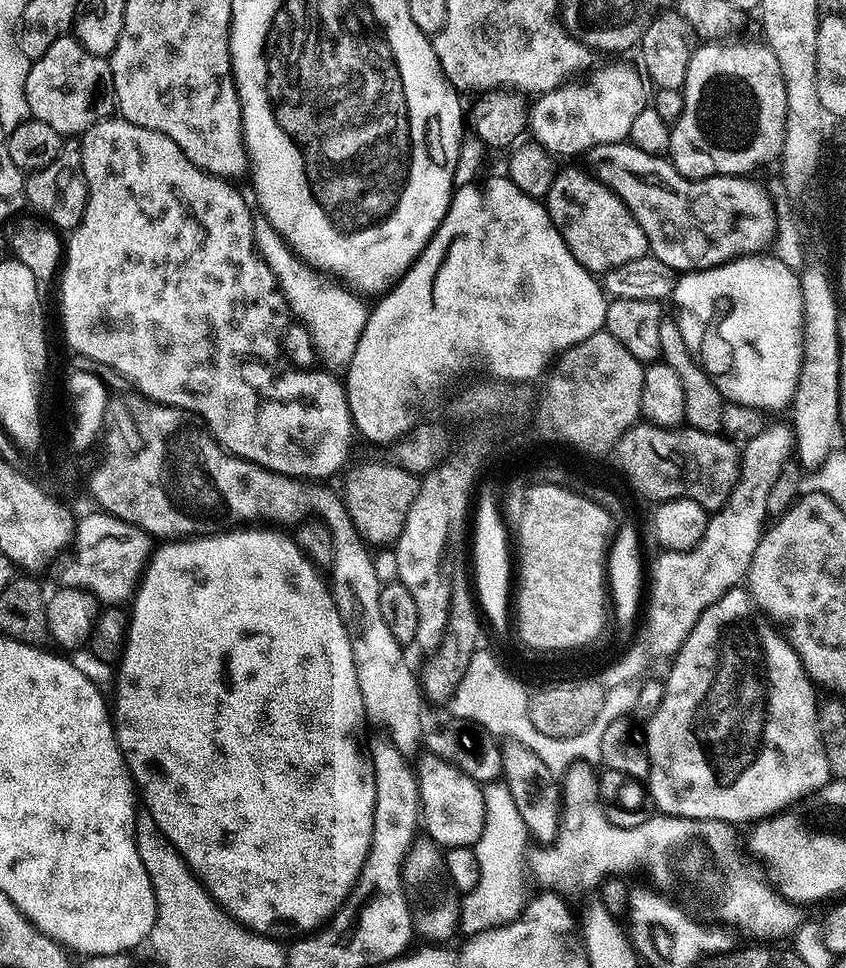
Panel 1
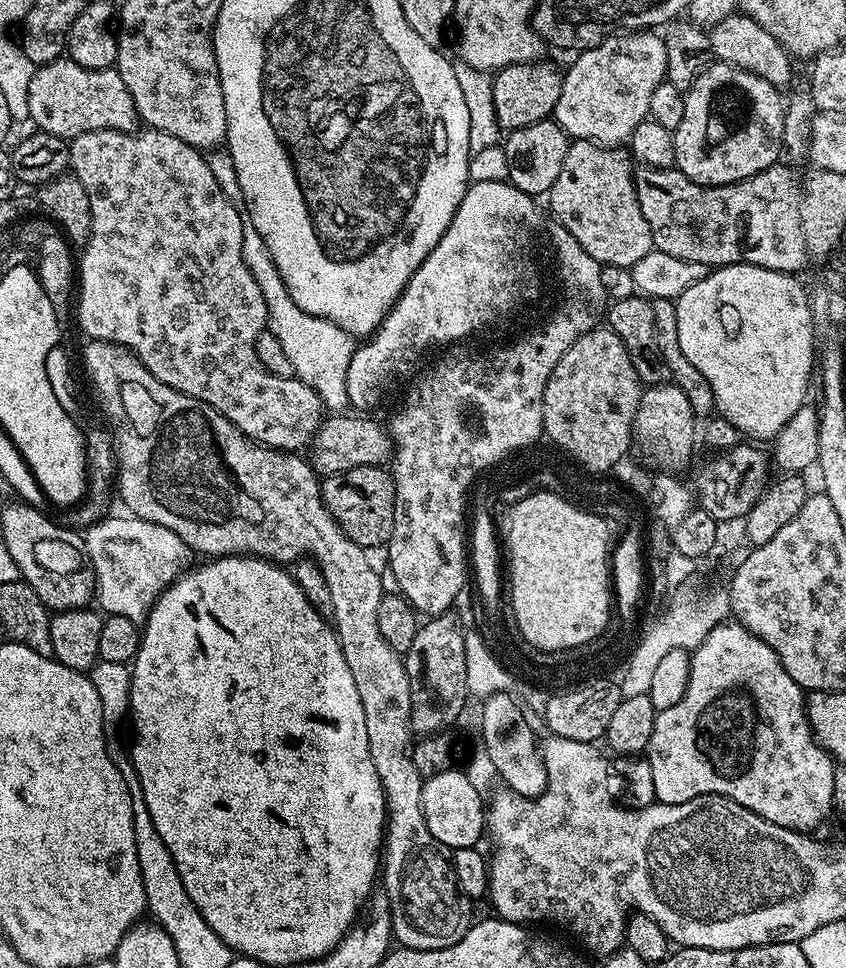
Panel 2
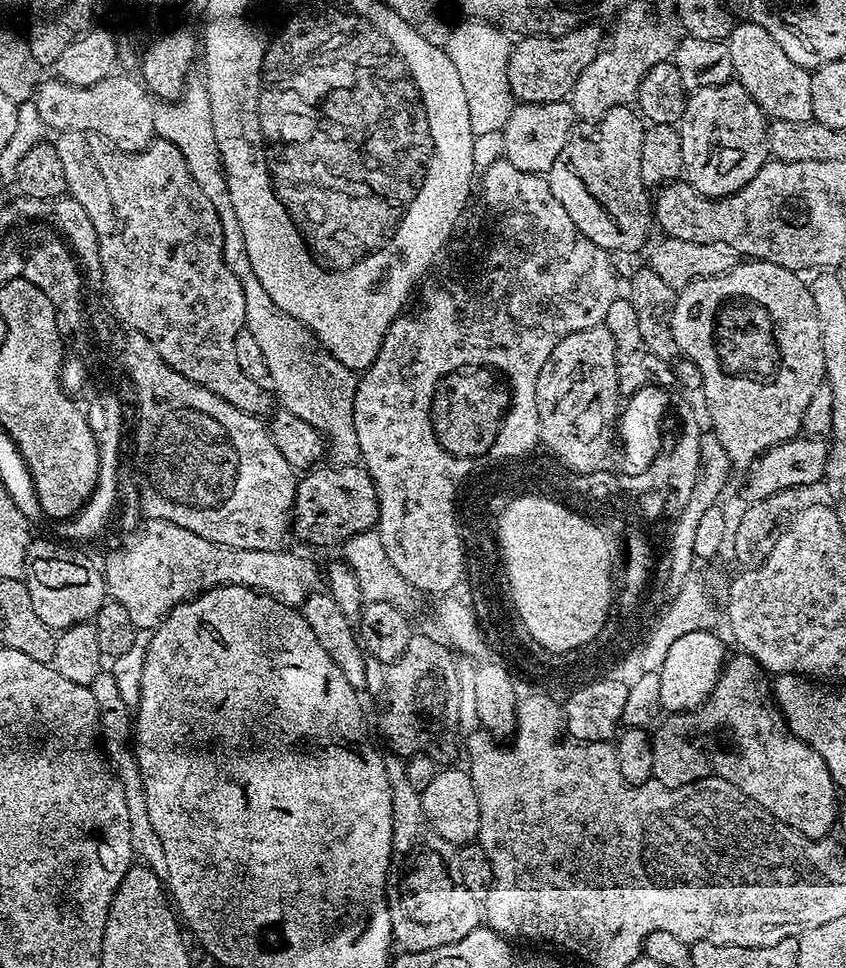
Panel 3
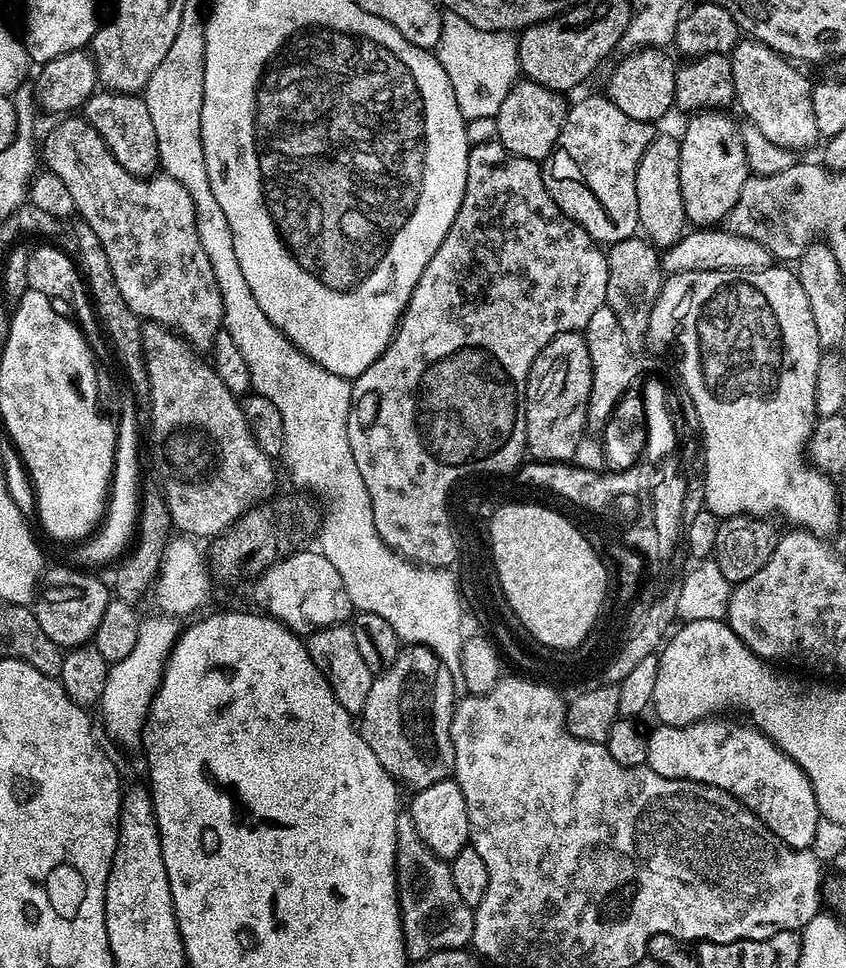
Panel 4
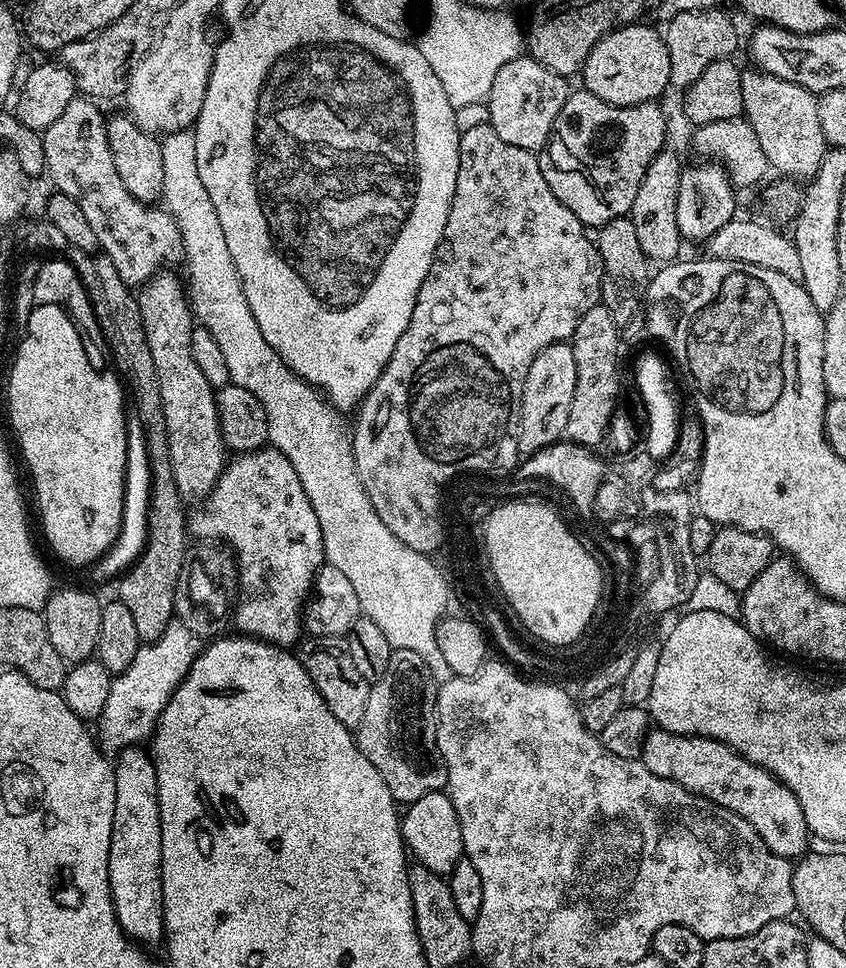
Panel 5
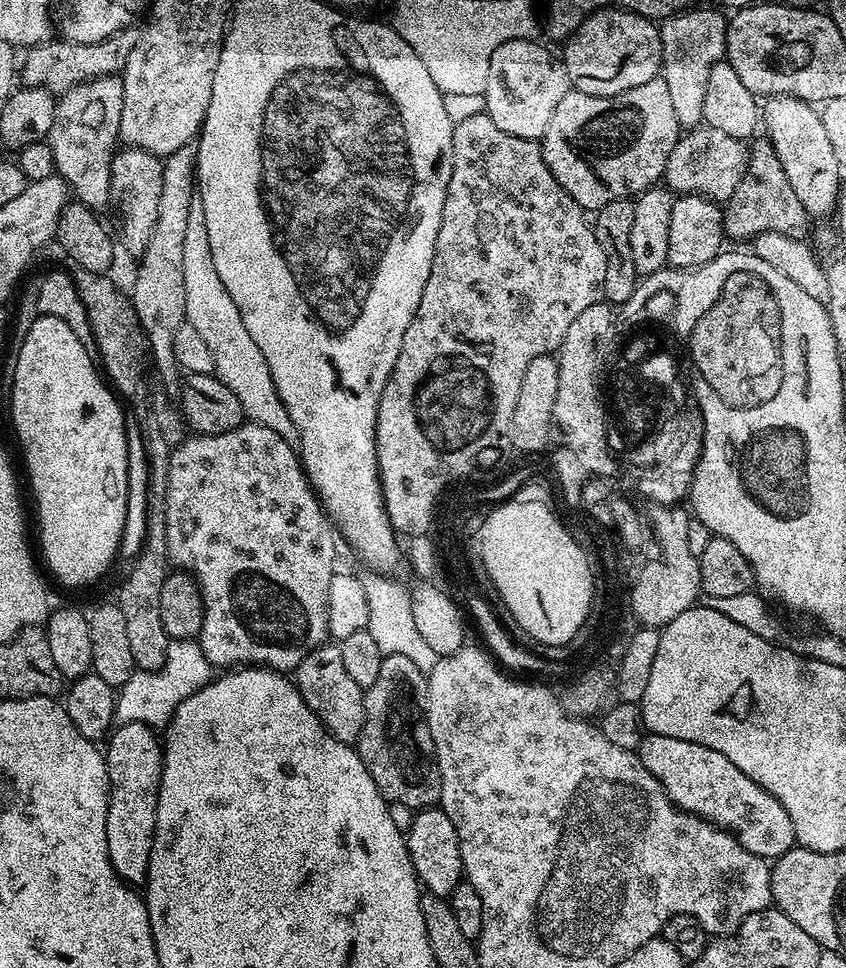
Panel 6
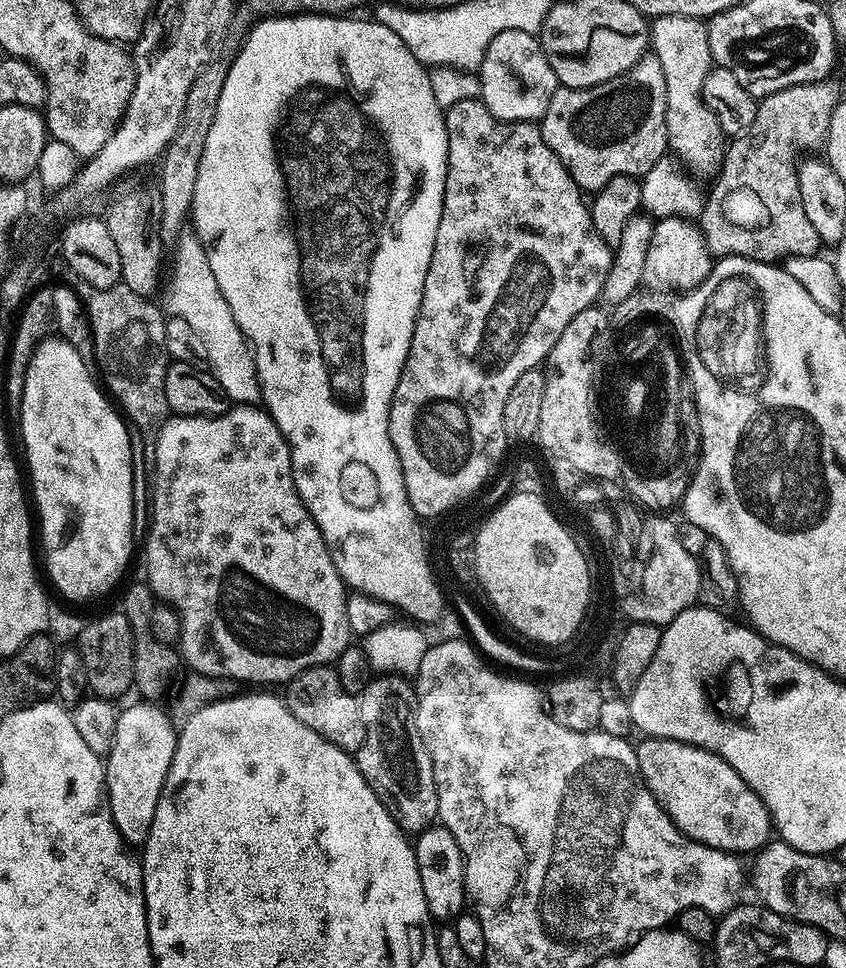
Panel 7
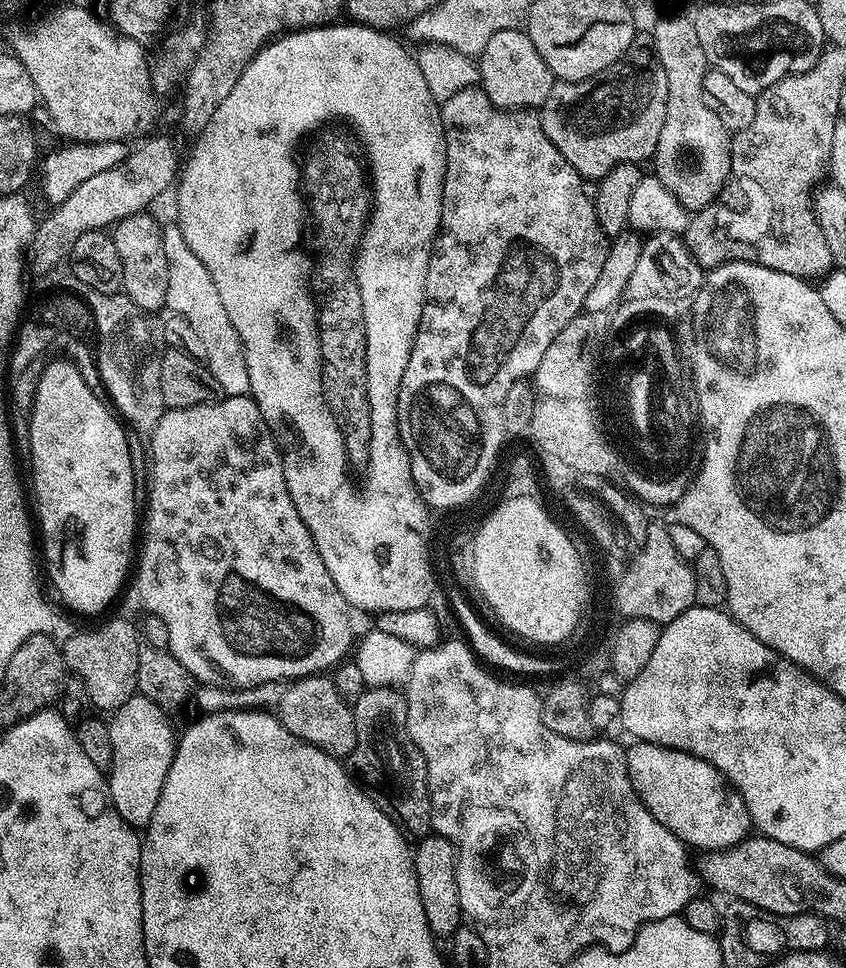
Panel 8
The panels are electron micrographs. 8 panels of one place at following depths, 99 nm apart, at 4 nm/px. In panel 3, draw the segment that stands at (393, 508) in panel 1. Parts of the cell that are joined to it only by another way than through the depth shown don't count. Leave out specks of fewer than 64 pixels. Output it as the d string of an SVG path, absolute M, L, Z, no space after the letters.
M341 464L331 466L332 468L322 467L316 466L307 474L299 477L296 486L296 506L290 521L290 528L294 536L296 532L298 539L305 540L308 544L317 544L320 548L328 548L331 544L343 546L350 538L354 538L363 532L373 531L379 525L380 510L376 487L368 471L363 466L356 464Z

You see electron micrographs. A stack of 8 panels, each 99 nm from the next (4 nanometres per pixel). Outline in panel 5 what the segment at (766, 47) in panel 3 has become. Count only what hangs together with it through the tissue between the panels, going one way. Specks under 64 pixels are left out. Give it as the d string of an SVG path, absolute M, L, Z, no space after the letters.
M759 70L741 71L743 115L749 126L758 134L758 143L766 153L769 165L784 178L811 178L827 154L829 145L822 134L822 122L818 118L816 96L794 82L774 78Z

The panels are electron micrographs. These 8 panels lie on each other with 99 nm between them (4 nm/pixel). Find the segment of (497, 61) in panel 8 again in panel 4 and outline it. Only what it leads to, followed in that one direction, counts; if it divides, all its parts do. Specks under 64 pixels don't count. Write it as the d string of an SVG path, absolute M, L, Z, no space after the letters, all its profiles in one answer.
M527 78L516 82L506 94L505 101L495 116L498 143L522 158L530 158L537 162L547 161L568 116L570 104L564 100L567 99L561 93L546 86L538 86Z

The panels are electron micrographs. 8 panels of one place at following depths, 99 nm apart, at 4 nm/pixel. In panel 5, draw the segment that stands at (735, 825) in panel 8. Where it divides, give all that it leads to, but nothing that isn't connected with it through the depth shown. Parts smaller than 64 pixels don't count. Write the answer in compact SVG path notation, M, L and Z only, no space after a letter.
M653 727L646 738L642 763L658 778L678 782L678 786L694 795L746 818L774 854L799 858L809 851L810 833L798 798L774 773L739 756L729 744L705 736L679 736Z

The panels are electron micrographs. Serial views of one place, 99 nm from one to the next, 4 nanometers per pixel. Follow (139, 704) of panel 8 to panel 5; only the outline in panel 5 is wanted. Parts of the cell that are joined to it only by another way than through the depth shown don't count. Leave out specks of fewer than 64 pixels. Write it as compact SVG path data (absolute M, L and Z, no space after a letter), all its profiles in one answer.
M143 747L123 748L114 760L114 826L108 881L116 921L137 945L160 944L164 938L162 906L162 826L156 763Z

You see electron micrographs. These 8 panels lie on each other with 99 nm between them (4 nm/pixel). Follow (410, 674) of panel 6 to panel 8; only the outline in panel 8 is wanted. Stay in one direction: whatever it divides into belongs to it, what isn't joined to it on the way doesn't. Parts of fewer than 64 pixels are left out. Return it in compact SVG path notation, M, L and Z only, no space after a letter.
M399 687L364 689L363 694L352 704L356 723L356 745L350 757L350 772L364 792L394 822L401 832L409 837L423 838L432 832L432 803L428 789L426 762L418 746L410 738L408 729L408 698Z

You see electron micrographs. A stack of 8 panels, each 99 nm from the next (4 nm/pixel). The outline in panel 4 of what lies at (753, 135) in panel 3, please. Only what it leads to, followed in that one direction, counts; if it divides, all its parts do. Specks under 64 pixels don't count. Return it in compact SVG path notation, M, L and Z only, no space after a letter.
M705 110L689 115L688 125L680 142L680 181L682 182L682 202L689 221L696 226L716 226L727 217L728 211L738 202L742 186L750 175L746 162L746 150L742 146L740 124L728 117L724 110Z

